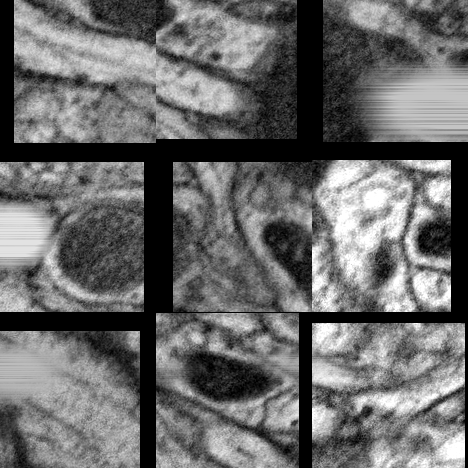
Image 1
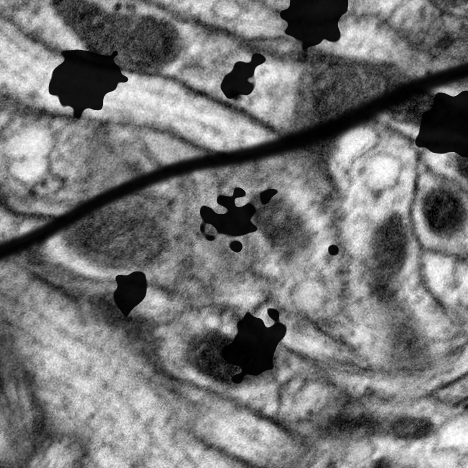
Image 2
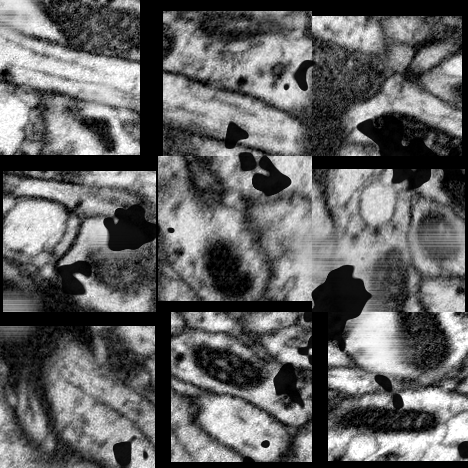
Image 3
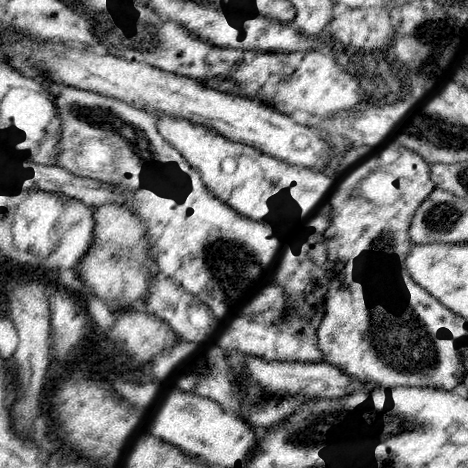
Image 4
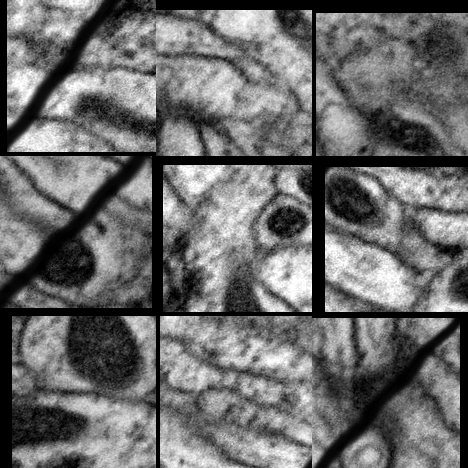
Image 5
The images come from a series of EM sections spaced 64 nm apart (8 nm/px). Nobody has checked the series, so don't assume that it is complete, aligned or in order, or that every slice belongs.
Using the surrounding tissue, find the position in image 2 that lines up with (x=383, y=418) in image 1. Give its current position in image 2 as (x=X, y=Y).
(x=386, y=402)

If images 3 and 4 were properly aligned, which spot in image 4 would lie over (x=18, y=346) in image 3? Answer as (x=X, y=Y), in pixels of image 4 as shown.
(x=23, y=356)

